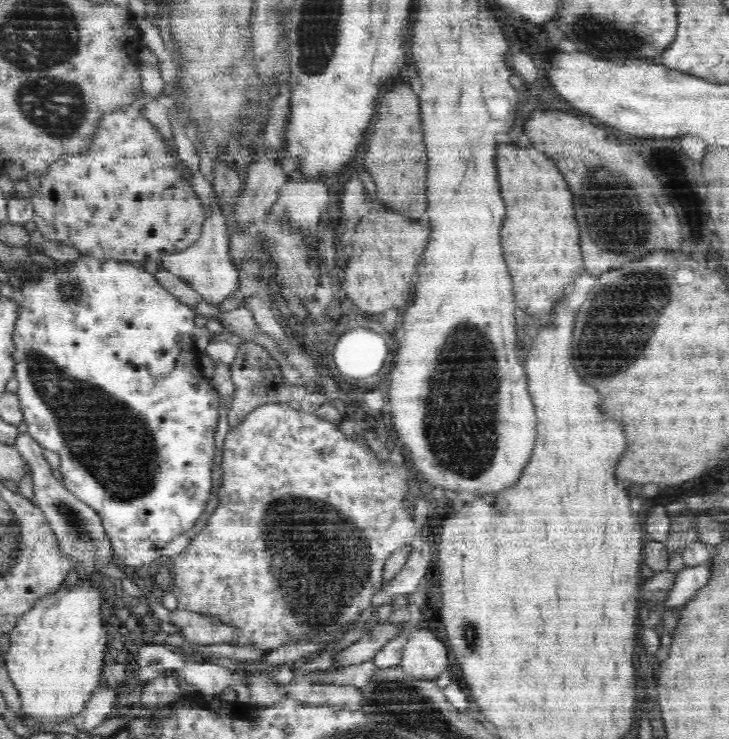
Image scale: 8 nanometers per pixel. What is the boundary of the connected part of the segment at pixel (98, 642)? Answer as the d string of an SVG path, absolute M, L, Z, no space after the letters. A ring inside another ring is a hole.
M79 580L75 586L62 585L53 593L45 594L26 613L21 614L17 625L9 632L11 645L5 658L10 680L22 701L22 713L39 722L66 722L85 709L94 691L99 690L104 656L106 655L106 627L102 623L102 589L89 582Z

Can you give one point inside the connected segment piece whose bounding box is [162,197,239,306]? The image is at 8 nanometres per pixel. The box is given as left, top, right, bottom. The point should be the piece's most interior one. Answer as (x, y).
(206, 266)

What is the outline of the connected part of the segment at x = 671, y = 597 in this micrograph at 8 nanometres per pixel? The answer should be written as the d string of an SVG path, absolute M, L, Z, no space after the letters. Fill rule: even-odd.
M712 559L700 564L700 566L685 566L676 574L674 584L669 590L668 600L661 604L661 607L664 610L677 610L680 613L686 603L694 599L697 590L707 583L712 569Z

